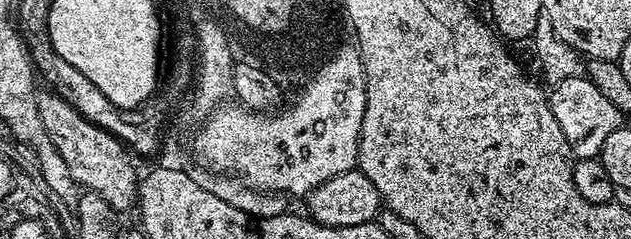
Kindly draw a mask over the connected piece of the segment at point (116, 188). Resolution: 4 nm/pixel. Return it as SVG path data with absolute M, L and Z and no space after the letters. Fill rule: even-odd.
M55 92L41 93L38 97L38 114L42 116L42 124L54 144L58 148L58 156L66 160L66 168L70 168L70 176L85 191L102 196L113 211L128 210L138 202L138 173L132 167L133 159L120 139L96 126L81 116L71 104L59 98Z

